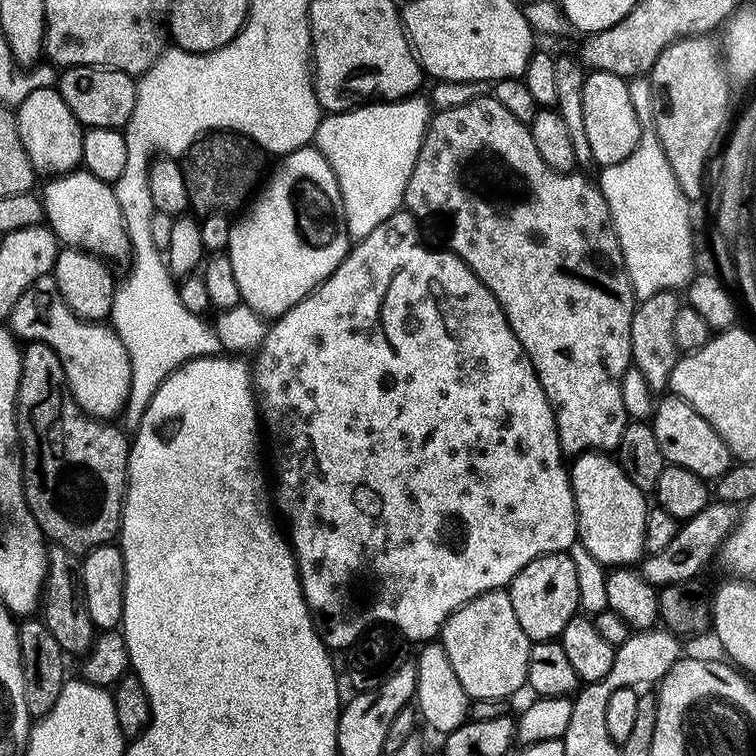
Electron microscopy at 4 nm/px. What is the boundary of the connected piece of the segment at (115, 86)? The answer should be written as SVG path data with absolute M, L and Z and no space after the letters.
M68 62L60 72L58 91L66 98L74 118L85 130L122 130L136 112L140 81L133 69L121 64L95 64L94 62Z

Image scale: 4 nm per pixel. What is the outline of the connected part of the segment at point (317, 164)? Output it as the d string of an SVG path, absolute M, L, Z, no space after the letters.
M308 146L296 148L281 160L245 216L234 224L226 253L242 286L244 303L268 322L319 292L346 262L354 243L346 202L332 167Z

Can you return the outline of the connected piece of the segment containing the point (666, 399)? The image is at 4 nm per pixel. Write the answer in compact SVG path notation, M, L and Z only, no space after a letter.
M678 394L662 396L655 405L650 422L654 426L654 434L657 435L664 459L679 461L682 467L705 480L711 480L726 470L734 459L718 432L692 404Z

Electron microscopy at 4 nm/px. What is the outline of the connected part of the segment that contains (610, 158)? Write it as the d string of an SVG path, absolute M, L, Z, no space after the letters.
M593 72L586 82L586 134L590 134L590 146L600 163L605 166L620 164L634 150L642 131L640 108L636 105L636 96L627 79L616 72Z

